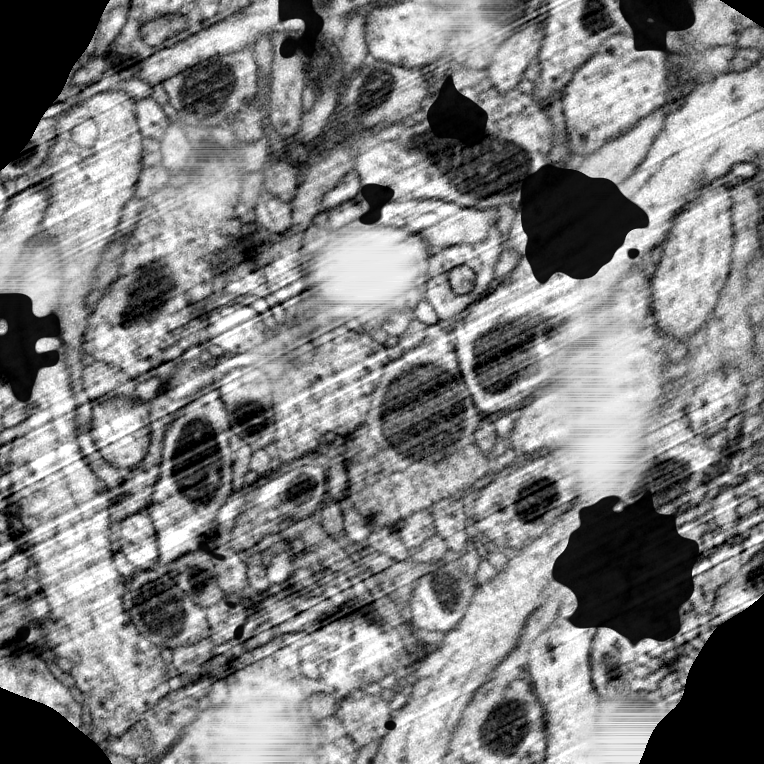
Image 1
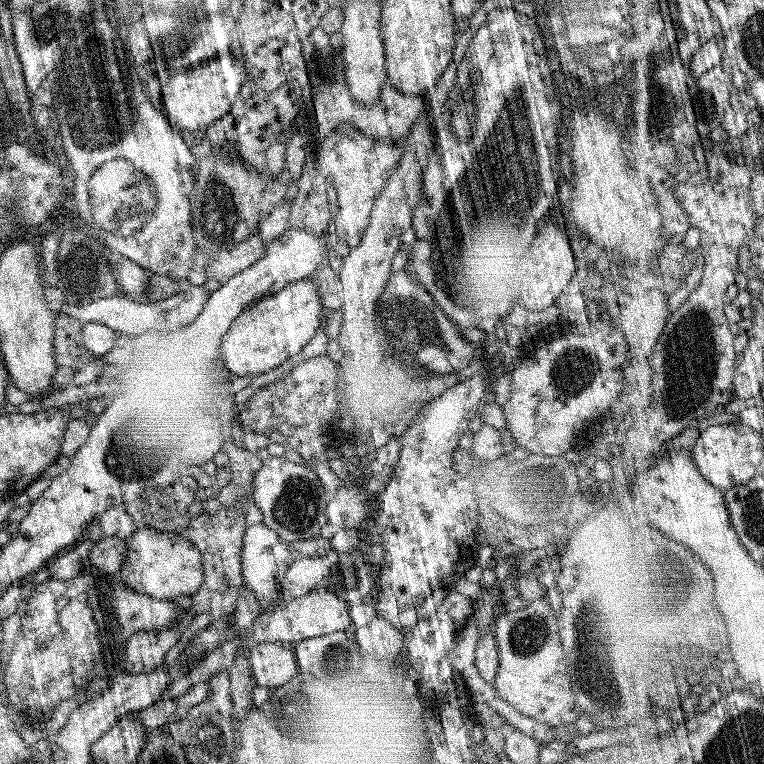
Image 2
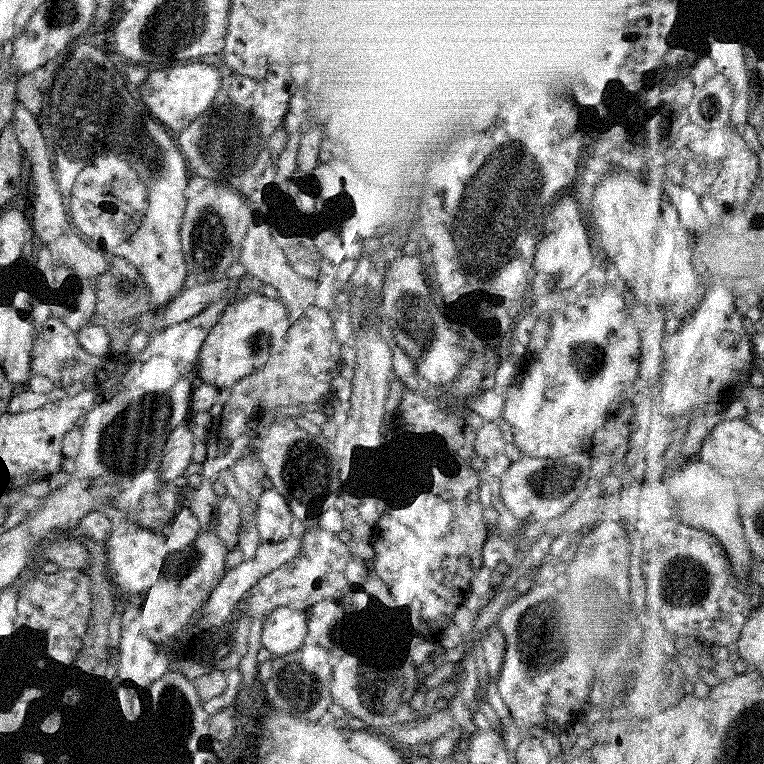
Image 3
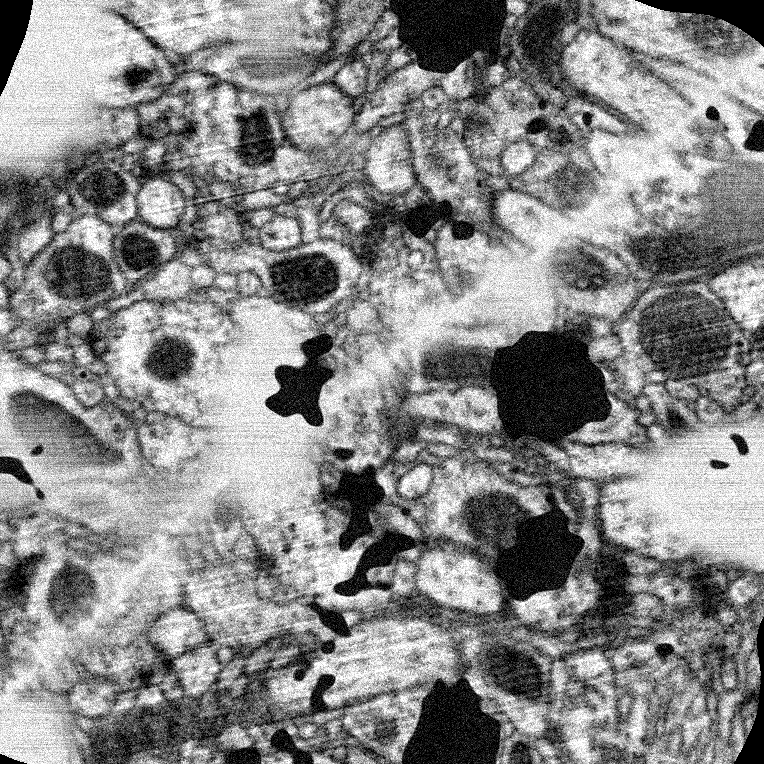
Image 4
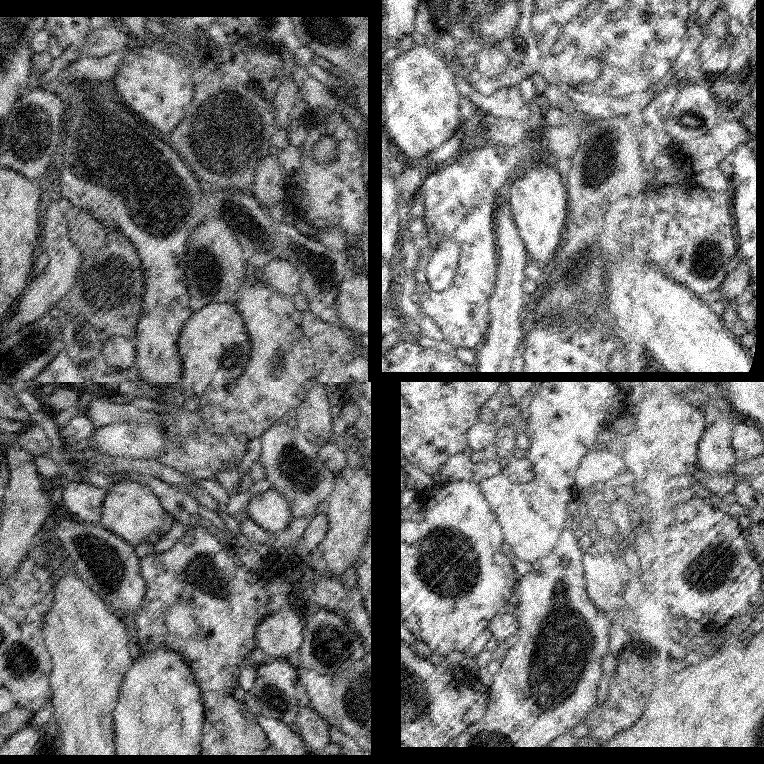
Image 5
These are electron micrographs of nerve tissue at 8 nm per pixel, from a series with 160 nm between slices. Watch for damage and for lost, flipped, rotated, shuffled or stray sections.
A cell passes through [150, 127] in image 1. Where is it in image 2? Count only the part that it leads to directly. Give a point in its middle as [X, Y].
[126, 319]

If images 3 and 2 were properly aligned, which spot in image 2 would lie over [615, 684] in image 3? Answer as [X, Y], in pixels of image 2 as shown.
[603, 685]

